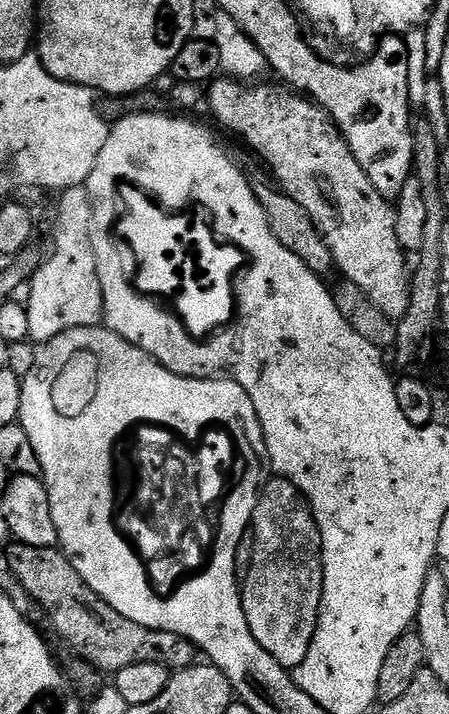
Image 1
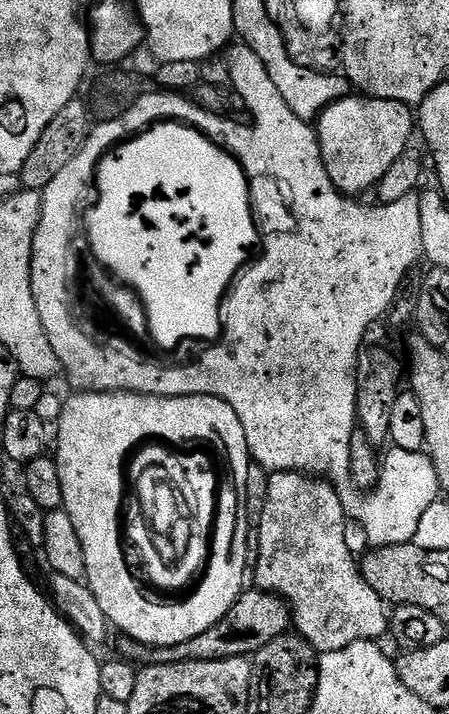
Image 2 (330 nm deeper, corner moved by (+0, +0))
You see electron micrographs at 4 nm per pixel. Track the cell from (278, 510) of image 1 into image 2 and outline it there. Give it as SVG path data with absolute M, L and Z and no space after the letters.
M274 472L269 475L268 489L266 490L266 510L262 510L262 530L258 534L259 561L254 571L254 577L256 577L255 587L259 591L272 592L276 596L281 596L288 603L290 620L295 631L302 638L306 638L306 642L310 642L310 646L314 646L317 653L320 654L342 650L354 642L362 642L363 640L379 641L381 639L380 635L383 632L385 635L390 628L390 612L386 607L386 602L374 590L370 590L364 576L360 574L357 557L352 557L352 548L348 545L348 527L350 527L350 524L345 517L340 496L327 479L317 478L315 475L303 472Z

